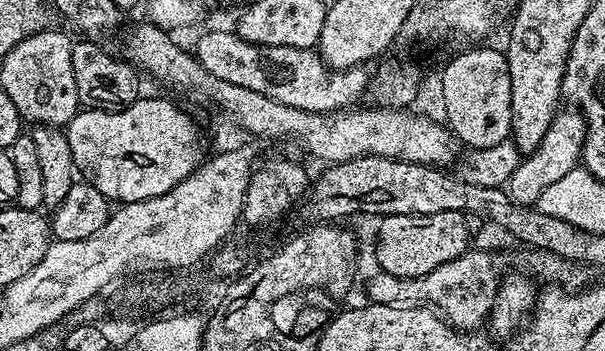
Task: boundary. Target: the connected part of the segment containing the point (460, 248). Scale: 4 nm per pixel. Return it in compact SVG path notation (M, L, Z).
M431 212L411 216L384 216L377 236L375 259L391 276L421 278L425 273L455 260L470 249L471 235L459 212Z

